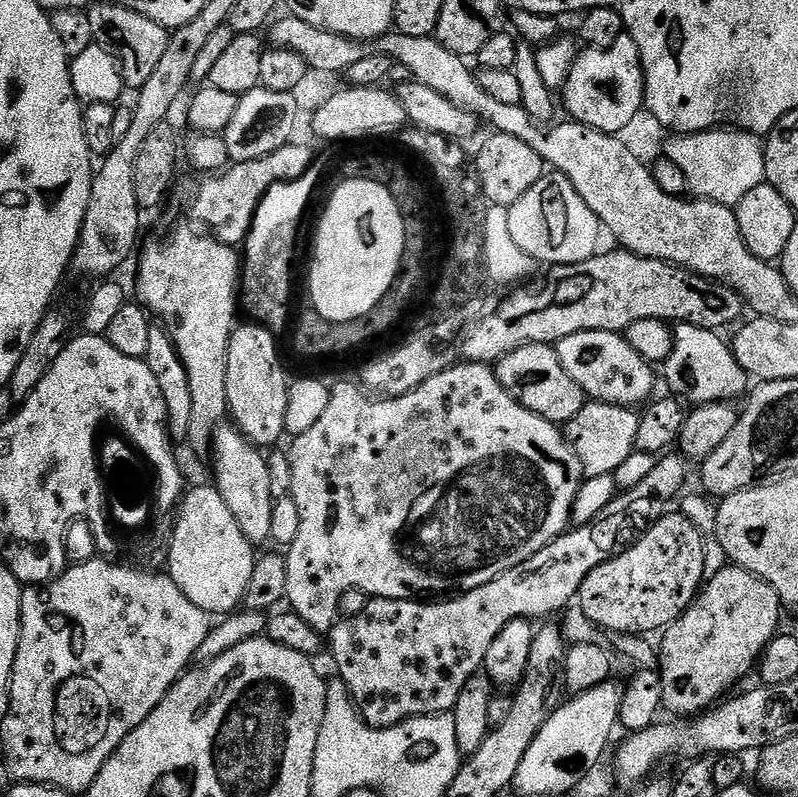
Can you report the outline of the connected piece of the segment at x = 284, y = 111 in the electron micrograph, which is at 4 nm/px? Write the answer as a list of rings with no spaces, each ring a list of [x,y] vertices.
[[[263,87],[239,97],[238,110],[234,110],[234,118],[230,118],[228,127],[222,133],[229,161],[250,162],[266,158],[266,154],[274,154],[274,150],[289,144],[293,139],[292,131],[296,128],[296,115],[300,112],[296,98],[293,93],[278,93]]]

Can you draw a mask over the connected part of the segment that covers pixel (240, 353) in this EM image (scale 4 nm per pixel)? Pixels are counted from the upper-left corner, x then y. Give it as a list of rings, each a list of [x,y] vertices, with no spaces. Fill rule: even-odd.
[[[244,322],[233,327],[230,346],[228,347],[228,365],[226,366],[226,398],[228,399],[228,410],[235,427],[240,433],[257,448],[261,450],[271,449],[280,439],[285,439],[286,433],[286,402],[288,401],[288,389],[290,387],[289,377],[284,377],[284,372],[276,368],[280,356],[276,353],[277,337],[269,332],[267,328],[261,328],[258,324]]]

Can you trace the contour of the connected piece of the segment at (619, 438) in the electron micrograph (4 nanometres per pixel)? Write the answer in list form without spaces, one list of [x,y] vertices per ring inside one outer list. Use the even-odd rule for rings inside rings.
[[[588,402],[582,410],[578,410],[578,414],[574,414],[574,418],[570,418],[568,424],[563,425],[564,437],[574,450],[585,477],[613,475],[618,466],[622,466],[626,458],[630,458],[630,454],[636,451],[640,417],[641,413],[632,408]]]

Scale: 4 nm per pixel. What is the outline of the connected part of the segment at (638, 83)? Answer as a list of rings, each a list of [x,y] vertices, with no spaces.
[[[622,35],[609,48],[584,48],[566,78],[562,95],[575,123],[616,135],[645,105],[644,67],[632,37]]]

